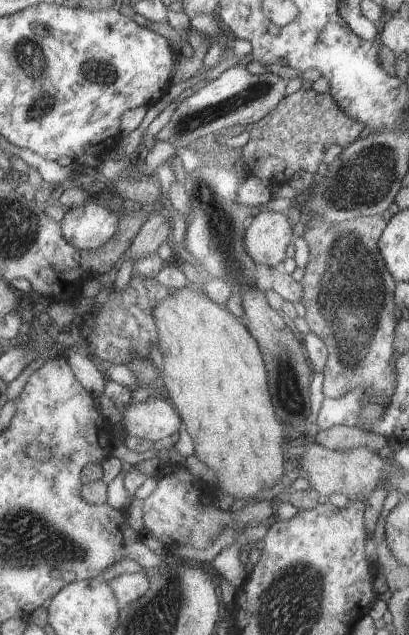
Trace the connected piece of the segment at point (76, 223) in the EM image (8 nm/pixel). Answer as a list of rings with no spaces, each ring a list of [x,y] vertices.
[[[87,203],[71,209],[63,219],[63,237],[69,245],[81,251],[95,251],[111,243],[121,233],[121,213],[99,203]]]

